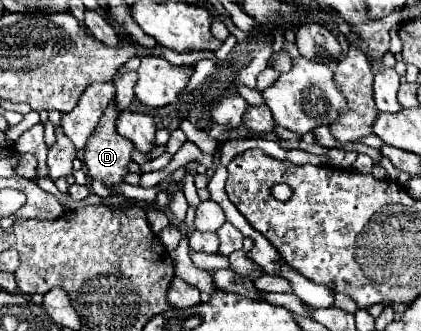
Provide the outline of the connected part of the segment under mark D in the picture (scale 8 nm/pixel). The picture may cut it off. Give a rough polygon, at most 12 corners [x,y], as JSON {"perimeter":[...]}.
{"perimeter":[[111,103],[83,151],[89,177],[109,189],[129,173],[129,139]]}

